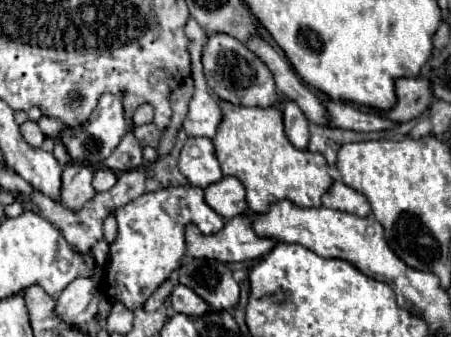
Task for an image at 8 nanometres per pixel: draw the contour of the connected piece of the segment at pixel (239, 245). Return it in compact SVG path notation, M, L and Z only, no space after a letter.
M235 216L227 226L211 236L205 236L199 232L195 224L189 224L185 228L185 242L187 242L187 256L193 258L213 258L219 262L249 262L265 256L277 242L271 238L257 238L255 232L251 230L251 218L249 216Z

